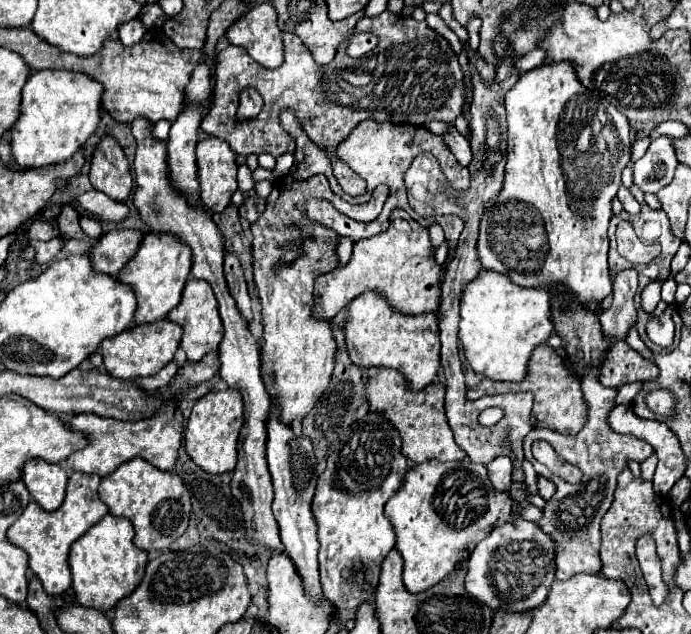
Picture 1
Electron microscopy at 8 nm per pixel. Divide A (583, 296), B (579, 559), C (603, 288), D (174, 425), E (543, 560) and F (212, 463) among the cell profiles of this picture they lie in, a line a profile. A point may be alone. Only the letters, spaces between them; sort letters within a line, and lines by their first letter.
A C
B
D
E
F

